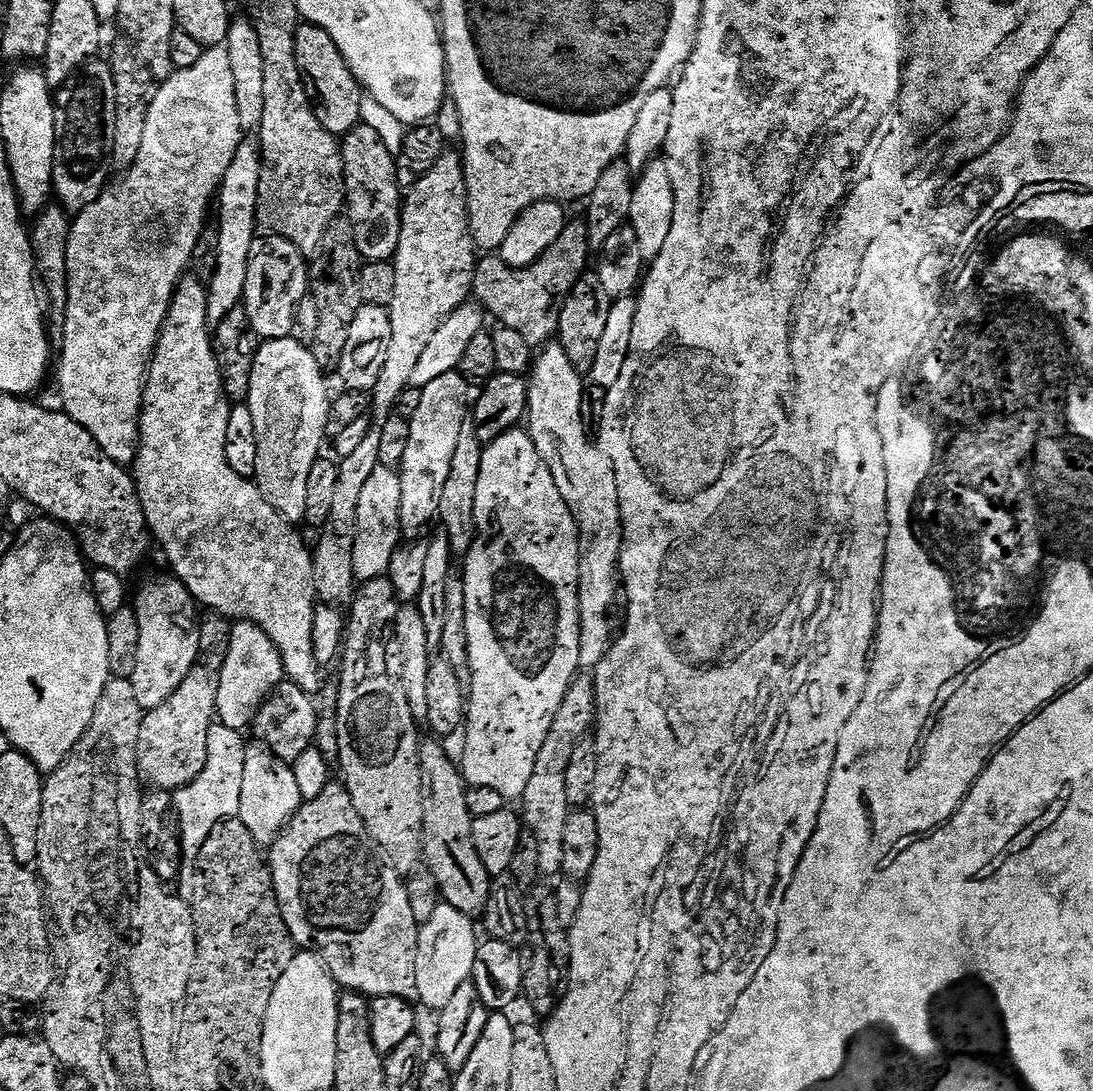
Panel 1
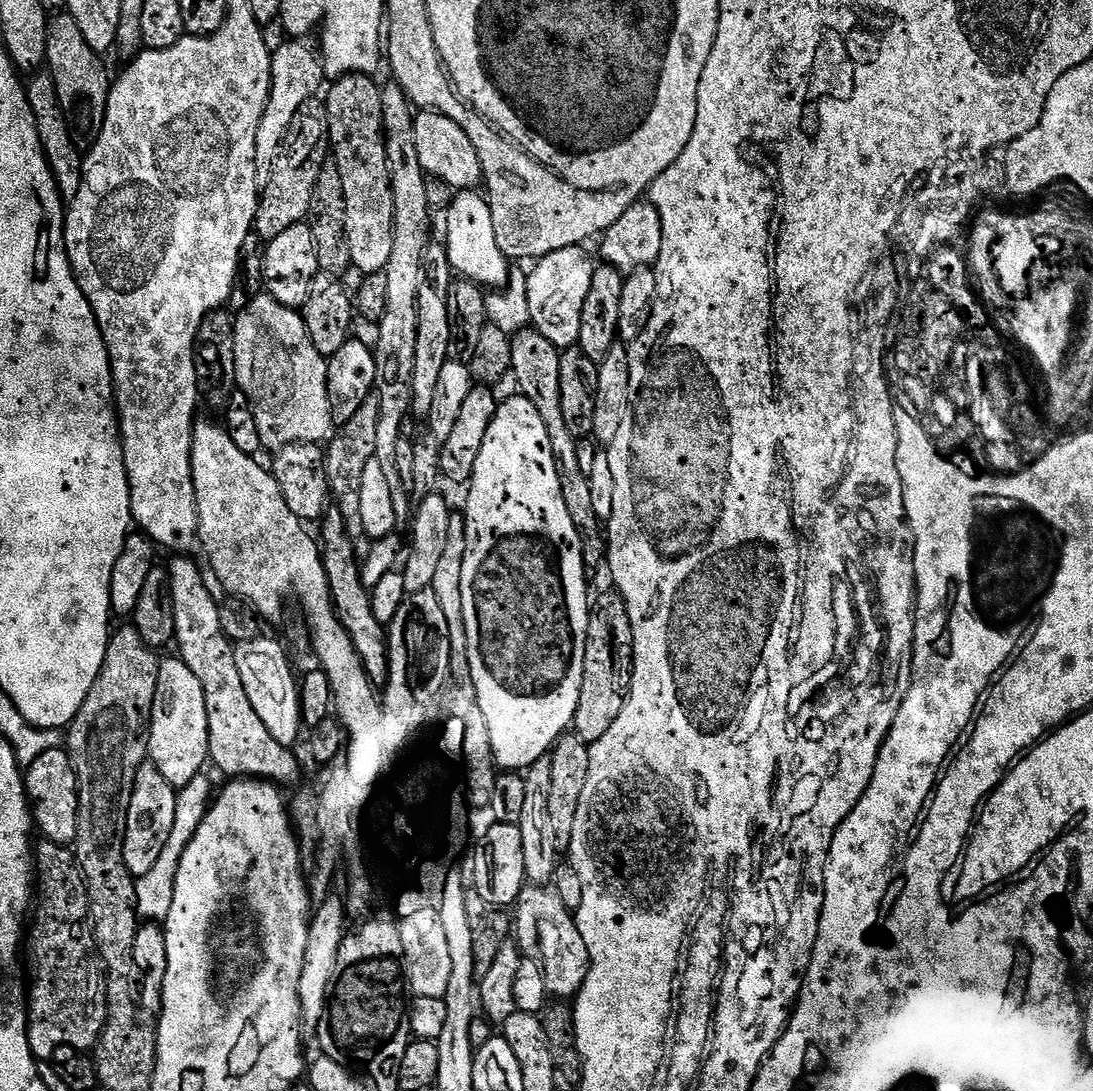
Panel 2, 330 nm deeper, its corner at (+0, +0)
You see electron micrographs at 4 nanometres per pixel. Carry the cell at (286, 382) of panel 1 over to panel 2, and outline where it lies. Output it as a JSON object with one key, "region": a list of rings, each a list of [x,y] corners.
{"region":[[[261,294],[235,313],[234,323],[234,384],[246,394],[261,445],[274,443],[276,436],[312,438],[320,424],[316,416],[333,411],[334,405],[328,398],[328,360],[308,337],[303,315]]]}

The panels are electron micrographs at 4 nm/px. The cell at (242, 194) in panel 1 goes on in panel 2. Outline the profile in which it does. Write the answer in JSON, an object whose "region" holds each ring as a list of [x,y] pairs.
{"region":[[[296,38],[287,42],[289,44],[284,44],[272,52],[272,85],[256,130],[256,167],[260,170],[271,169],[280,159],[292,120],[300,107],[317,95],[320,83],[325,83],[326,80],[321,57],[313,49],[312,53],[304,42]]]}

